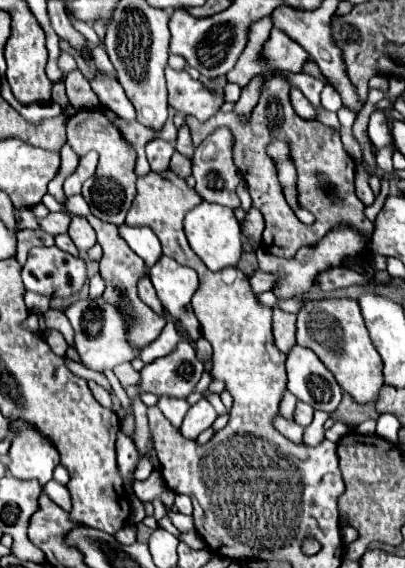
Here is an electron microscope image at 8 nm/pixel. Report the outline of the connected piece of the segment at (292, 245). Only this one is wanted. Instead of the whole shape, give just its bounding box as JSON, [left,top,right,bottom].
[188,16,374,258]

